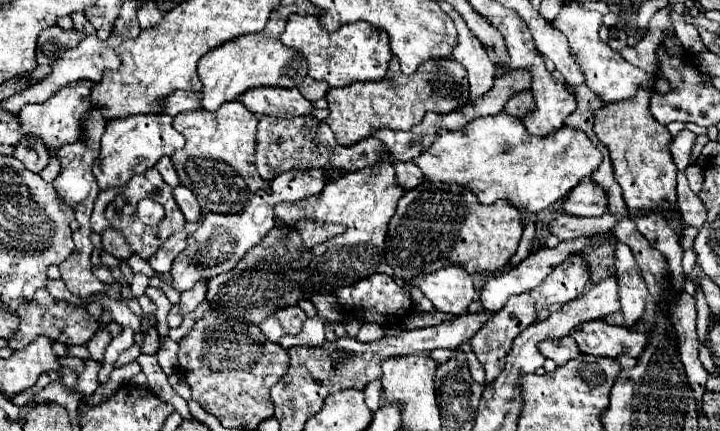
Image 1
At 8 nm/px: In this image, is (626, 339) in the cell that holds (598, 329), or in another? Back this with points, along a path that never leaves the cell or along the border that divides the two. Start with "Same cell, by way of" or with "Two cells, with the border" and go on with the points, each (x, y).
Same cell, by way of (608, 330)

